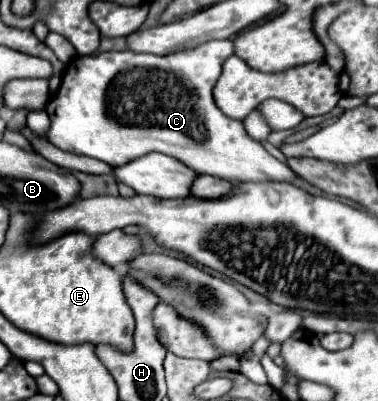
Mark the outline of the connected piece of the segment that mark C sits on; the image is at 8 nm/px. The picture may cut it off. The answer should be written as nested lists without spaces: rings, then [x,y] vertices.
[[[210,40],[192,50],[168,56],[136,54],[130,50],[80,56],[66,66],[62,88],[46,106],[52,122],[48,140],[64,152],[96,158],[110,164],[112,168],[144,154],[160,152],[180,160],[196,174],[210,174],[228,182],[294,182],[300,176],[288,164],[270,156],[260,142],[246,134],[242,122],[224,116],[212,100],[212,88],[220,78],[222,64],[232,54],[232,40]]]

